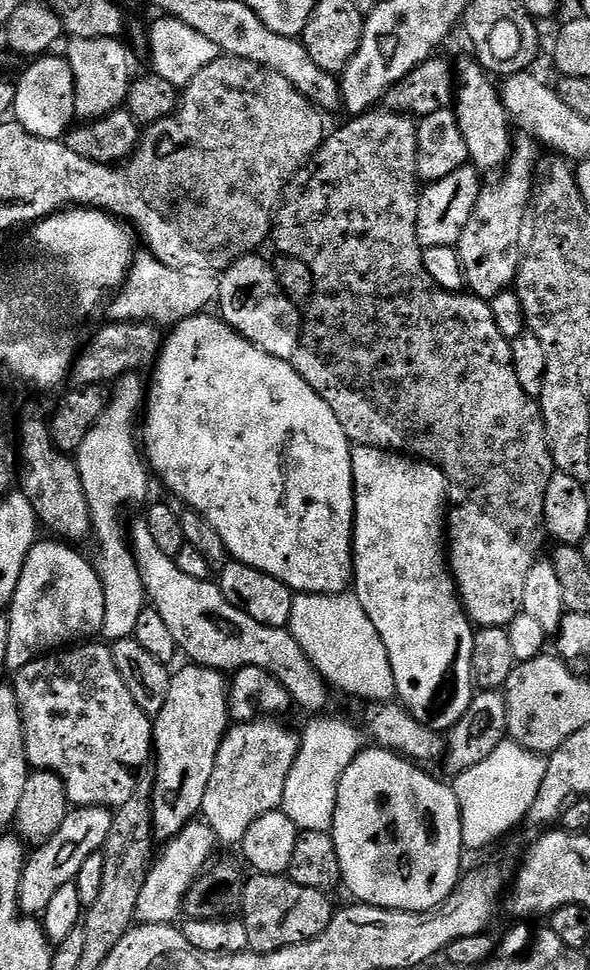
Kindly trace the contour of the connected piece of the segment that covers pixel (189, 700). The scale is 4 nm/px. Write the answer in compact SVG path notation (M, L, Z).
M185 663L185 668L173 675L170 690L166 694L166 706L154 718L154 779L152 782L152 831L157 841L167 842L176 833L201 815L206 786L210 786L210 774L216 769L218 750L230 727L228 714L229 681L219 668L204 668L201 664Z

